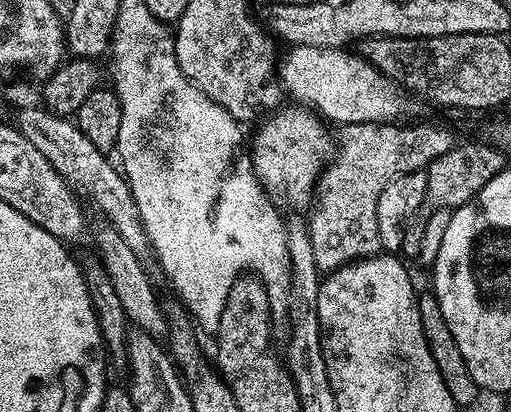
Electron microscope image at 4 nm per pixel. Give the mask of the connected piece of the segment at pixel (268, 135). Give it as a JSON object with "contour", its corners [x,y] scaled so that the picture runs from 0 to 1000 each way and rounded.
{"contour":[[[587,252],[552,255],[521,286],[526,289],[495,325],[491,410],[524,473],[536,471],[573,510],[597,498],[599,507],[614,488],[620,437],[656,362],[654,328],[644,328],[638,289]]]}

